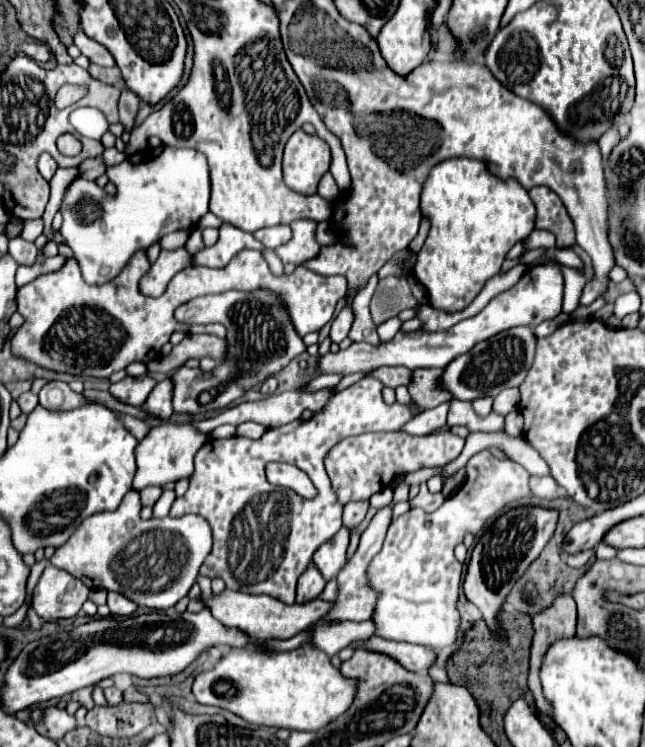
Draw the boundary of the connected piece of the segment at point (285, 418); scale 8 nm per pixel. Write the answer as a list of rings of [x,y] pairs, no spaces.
[[[322,389],[322,391],[312,393],[312,395],[300,393],[300,391],[286,391],[286,393],[282,393],[282,395],[270,395],[270,397],[260,399],[260,401],[246,401],[246,403],[240,403],[240,405],[236,405],[236,407],[232,407],[232,409],[222,411],[222,413],[216,415],[216,417],[210,417],[210,419],[206,419],[206,421],[196,423],[196,429],[204,431],[204,433],[212,433],[218,425],[224,425],[224,423],[240,425],[240,423],[244,423],[244,421],[256,421],[256,423],[262,423],[264,427],[284,425],[284,423],[288,423],[290,419],[298,419],[306,409],[308,409],[308,411],[318,411],[322,405],[326,405],[326,401],[330,399],[330,395],[332,395],[330,389]]]

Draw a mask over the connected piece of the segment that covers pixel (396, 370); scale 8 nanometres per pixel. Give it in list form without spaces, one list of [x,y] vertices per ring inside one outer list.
[[[378,367],[372,369],[366,377],[374,377],[382,381],[386,387],[396,389],[398,385],[406,385],[406,381],[410,379],[410,371],[406,367]]]

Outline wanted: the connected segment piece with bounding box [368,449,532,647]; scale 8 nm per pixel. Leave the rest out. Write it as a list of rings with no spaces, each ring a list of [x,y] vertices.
[[[488,449],[466,463],[466,481],[458,493],[446,499],[434,513],[410,509],[390,523],[382,551],[372,559],[368,573],[380,593],[374,611],[378,635],[424,647],[454,645],[460,631],[458,597],[462,591],[462,567],[454,559],[454,547],[464,537],[480,535],[500,515],[532,505],[530,473],[510,461],[498,459]]]

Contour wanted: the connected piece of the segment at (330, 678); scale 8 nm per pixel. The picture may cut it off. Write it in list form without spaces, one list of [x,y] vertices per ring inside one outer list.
[[[310,645],[282,653],[264,653],[246,647],[232,649],[212,671],[200,673],[194,679],[192,693],[198,703],[228,709],[254,725],[318,731],[350,709],[358,693],[358,681],[344,677],[326,653]]]

